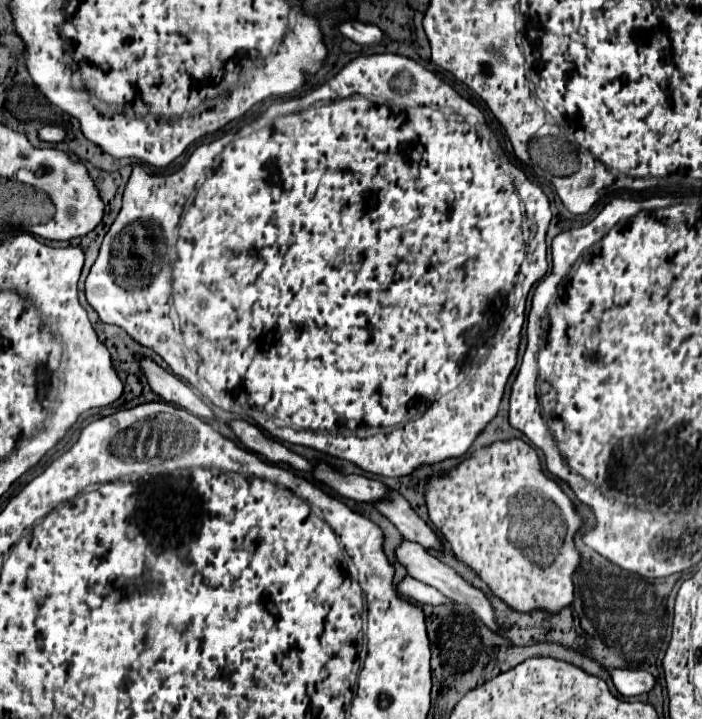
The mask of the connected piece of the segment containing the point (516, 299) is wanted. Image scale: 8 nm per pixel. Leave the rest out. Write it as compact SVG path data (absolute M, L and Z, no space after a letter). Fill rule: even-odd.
M394 53L359 57L345 65L325 85L298 97L277 101L263 115L237 132L225 133L210 143L200 144L179 171L154 175L145 171L143 166L135 165L123 193L123 207L103 237L99 257L85 281L87 301L99 313L103 323L123 327L137 343L161 355L177 377L197 387L201 395L205 395L213 405L251 419L279 441L313 447L321 453L347 459L361 469L383 477L409 475L417 465L431 465L449 457L461 457L499 409L511 369L517 363L527 293L533 283L537 283L549 269L545 259L545 231L551 221L549 199L540 185L530 180L520 167L509 160L485 122L485 117L476 105L413 59ZM194 193L195 201L179 229L177 223L180 223L183 205L187 197ZM523 221L529 228L529 248L523 237ZM176 245L179 245L179 253L171 263L169 251L173 251ZM141 253L147 253L147 263L143 263L143 269L147 271L137 277L137 281L133 281L131 265L137 263ZM317 343L325 345L325 361L319 361ZM361 429L371 429L371 439L367 439Z

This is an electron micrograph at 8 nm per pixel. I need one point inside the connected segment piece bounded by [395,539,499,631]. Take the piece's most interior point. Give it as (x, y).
(419, 563)

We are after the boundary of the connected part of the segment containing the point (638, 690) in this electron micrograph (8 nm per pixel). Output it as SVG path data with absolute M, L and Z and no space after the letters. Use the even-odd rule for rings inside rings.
M615 669L615 671L609 671L609 673L611 673L611 677L613 677L615 687L617 687L619 693L625 695L625 697L649 693L649 691L657 685L657 679L655 679L651 673L647 673L647 671Z

